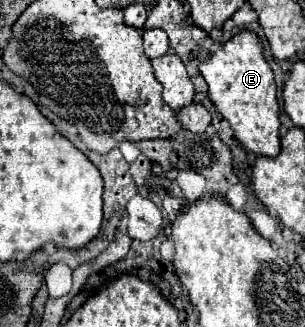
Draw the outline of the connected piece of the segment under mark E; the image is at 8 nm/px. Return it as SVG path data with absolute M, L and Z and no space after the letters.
M242 30L210 54L200 66L200 74L208 84L208 96L218 112L230 122L236 140L258 156L280 154L280 106L276 98L276 82L272 68L264 60L262 46L254 32Z

